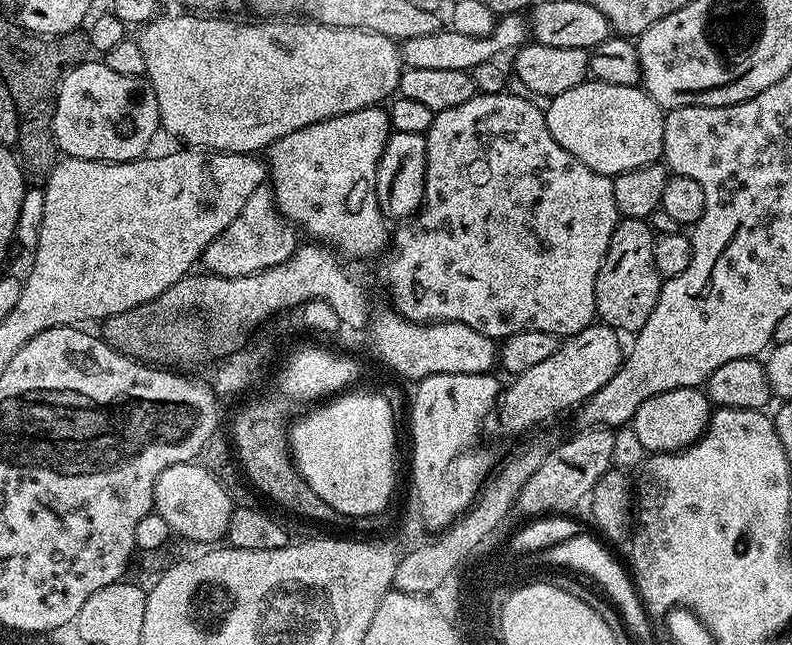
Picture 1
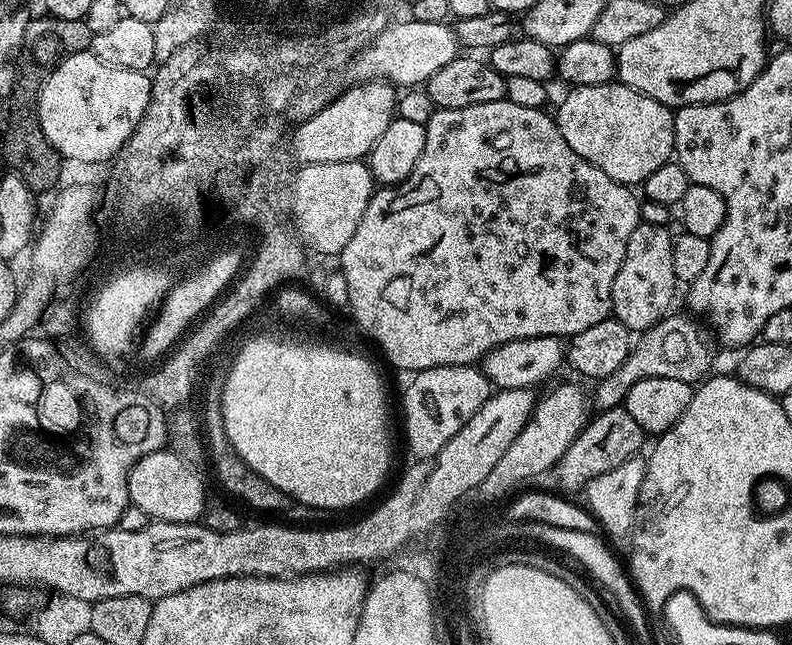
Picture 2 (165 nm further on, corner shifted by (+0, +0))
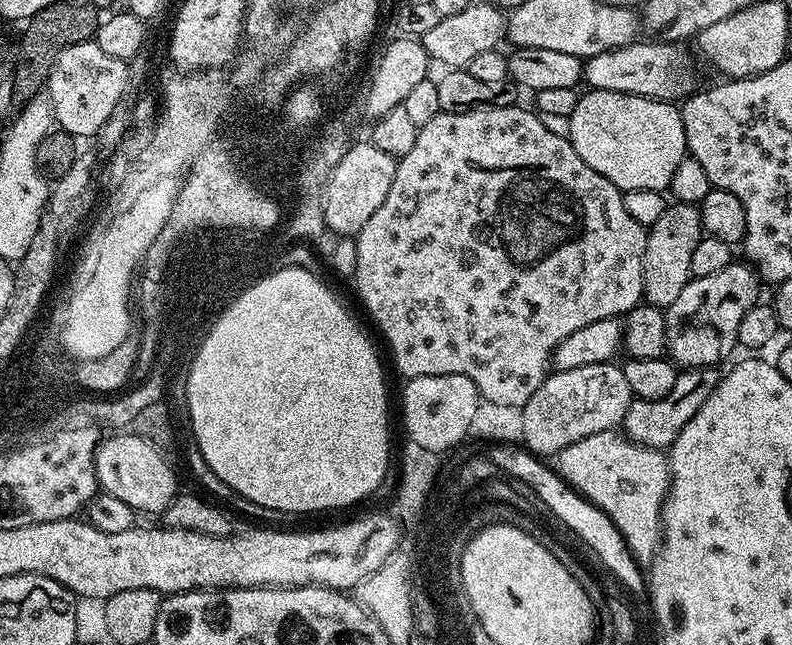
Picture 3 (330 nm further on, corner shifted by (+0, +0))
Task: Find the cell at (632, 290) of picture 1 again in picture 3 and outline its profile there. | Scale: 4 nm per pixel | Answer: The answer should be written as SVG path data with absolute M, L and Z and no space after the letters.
M669 203L662 218L658 218L658 222L647 229L647 234L646 254L642 262L644 300L655 308L667 310L674 298L682 294L689 280L693 279L690 258L694 254L694 246L698 246L701 236L705 235L700 209L695 204Z

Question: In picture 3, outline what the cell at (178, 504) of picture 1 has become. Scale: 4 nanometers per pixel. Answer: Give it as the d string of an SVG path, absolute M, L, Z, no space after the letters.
M112 434L109 440L101 439L95 452L96 478L99 487L109 492L114 498L122 498L126 506L135 508L137 513L163 513L176 495L176 476L170 465L164 461L159 447L149 444L141 436L127 434Z

